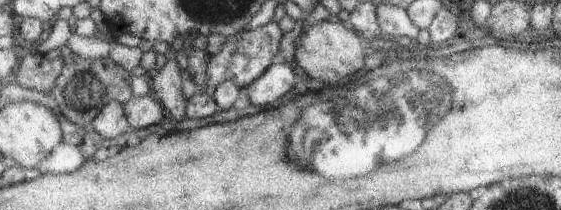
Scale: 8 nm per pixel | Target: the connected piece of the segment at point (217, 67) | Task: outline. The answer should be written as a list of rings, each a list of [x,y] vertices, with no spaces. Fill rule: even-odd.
[[[271,21],[265,27],[259,27],[255,31],[239,31],[237,35],[225,37],[225,43],[223,43],[221,51],[217,55],[209,55],[207,71],[205,71],[207,81],[197,91],[213,97],[217,87],[221,83],[225,83],[225,81],[235,81],[239,87],[245,87],[245,89],[251,87],[259,77],[263,77],[267,73],[269,67],[275,65],[273,59],[275,59],[275,55],[279,51],[281,37],[283,37],[283,31],[281,31],[277,21]]]

